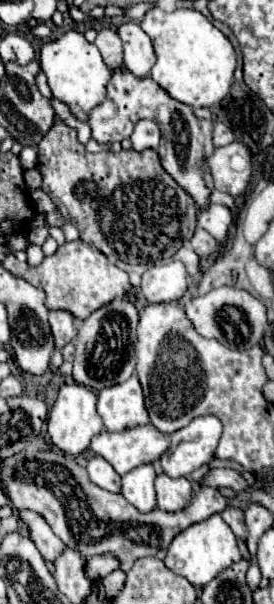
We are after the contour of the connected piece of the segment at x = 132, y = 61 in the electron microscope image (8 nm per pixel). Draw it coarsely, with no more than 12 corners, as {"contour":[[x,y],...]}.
{"contour":[[136,22],[122,24],[124,66],[136,78],[150,76],[156,54]]}

